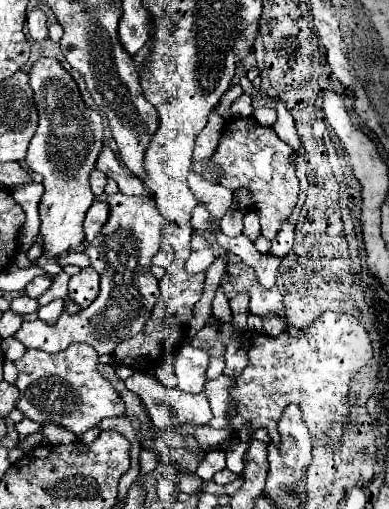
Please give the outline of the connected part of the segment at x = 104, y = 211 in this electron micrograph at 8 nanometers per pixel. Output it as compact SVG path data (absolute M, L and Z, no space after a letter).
M94 201L93 206L87 210L87 216L85 216L85 234L87 234L87 242L93 242L95 236L101 232L101 228L105 226L109 218L109 206L104 201Z

